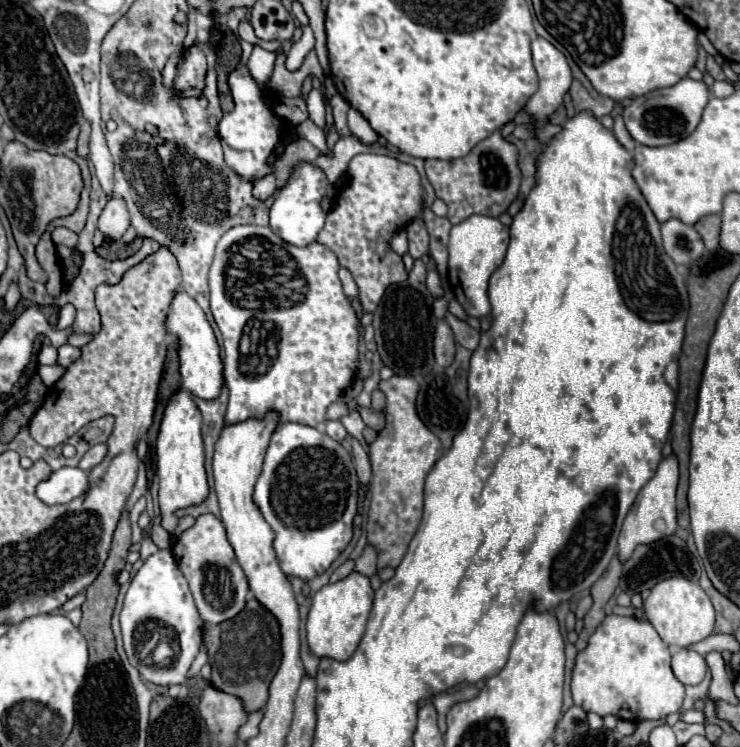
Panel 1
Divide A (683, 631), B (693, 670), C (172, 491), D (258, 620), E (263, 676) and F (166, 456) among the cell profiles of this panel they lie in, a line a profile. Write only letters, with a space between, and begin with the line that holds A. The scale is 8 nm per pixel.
A
B
C F
D E

